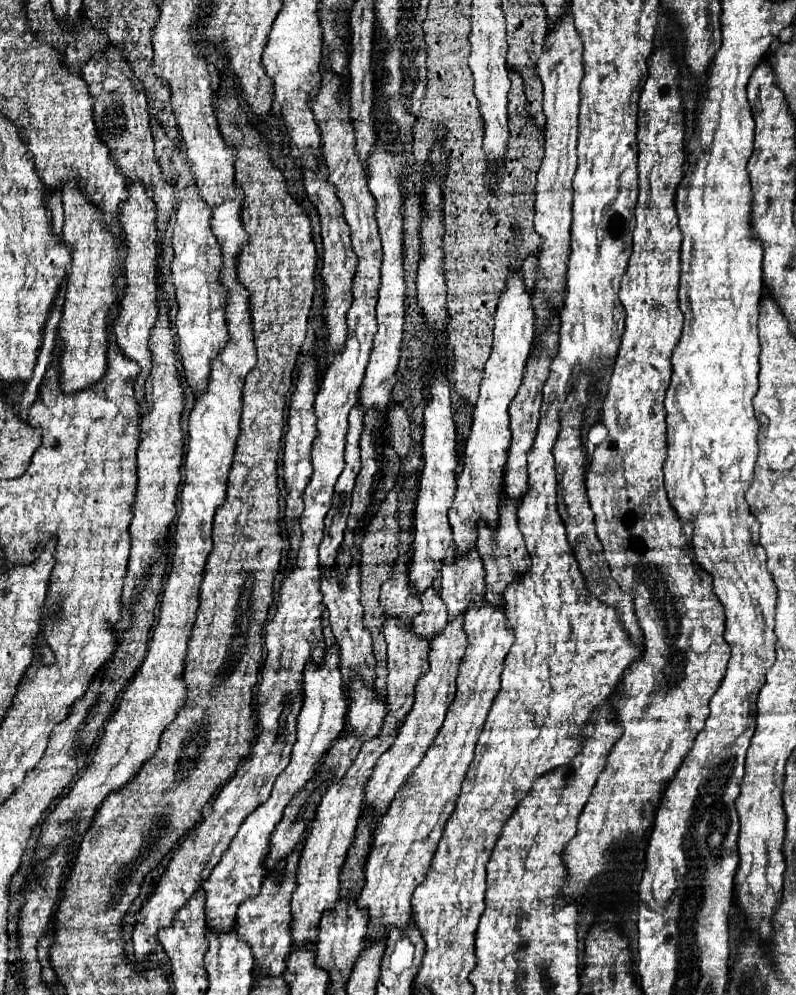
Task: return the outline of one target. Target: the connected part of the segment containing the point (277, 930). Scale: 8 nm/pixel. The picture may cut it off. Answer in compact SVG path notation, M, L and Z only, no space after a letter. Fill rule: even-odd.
M300 844L298 850L288 856L290 860L286 862L286 872L284 872L282 882L278 882L278 874L266 876L260 894L256 898L246 900L238 908L236 932L238 932L238 938L242 938L242 942L248 942L248 946L252 948L254 976L258 976L258 972L270 972L270 976L282 976L286 972L286 956L292 952L290 896L292 896L292 892L296 888L296 868L298 868L298 856L300 856L302 846L304 844Z

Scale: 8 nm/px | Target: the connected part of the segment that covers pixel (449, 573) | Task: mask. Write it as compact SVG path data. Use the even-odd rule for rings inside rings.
M476 550L468 556L456 556L452 564L442 566L440 596L448 606L448 618L462 616L472 604L484 604L484 564Z

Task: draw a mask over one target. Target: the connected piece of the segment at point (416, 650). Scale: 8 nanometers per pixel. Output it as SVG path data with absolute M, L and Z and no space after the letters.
M384 618L384 636L388 642L388 708L404 708L404 718L414 704L416 682L426 674L428 642L414 634L412 628L400 626L400 618Z

